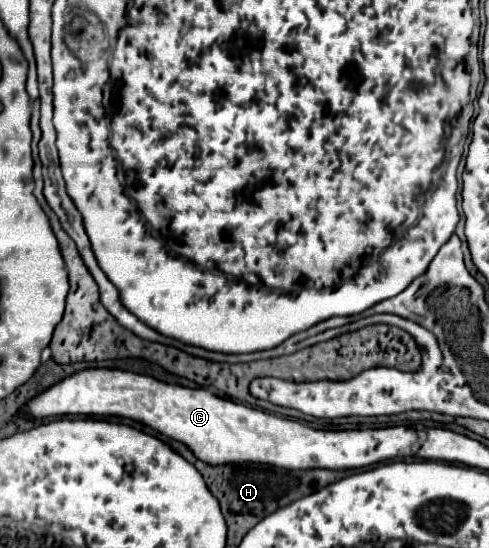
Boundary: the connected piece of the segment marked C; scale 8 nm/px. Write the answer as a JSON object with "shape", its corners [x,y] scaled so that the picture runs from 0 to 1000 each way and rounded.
{"shape":[[[186,672],[166,675],[121,701],[104,704],[76,726],[67,726],[51,741],[51,755],[67,755],[72,763],[121,759],[121,755],[174,755],[174,759],[252,759],[309,777],[313,785],[366,803],[391,818],[391,825],[423,847],[476,847],[476,843],[538,843],[587,858],[628,858],[628,854],[742,854],[783,839],[804,839],[808,832],[840,832],[840,814],[853,803],[853,788],[832,777],[800,777],[800,781],[751,781],[751,785],[640,785],[607,766],[566,763],[558,755],[542,755],[534,748],[517,748],[509,741],[448,726],[419,708],[374,708],[358,701],[325,697],[309,686],[288,686],[256,675],[223,675],[223,672]]]}

